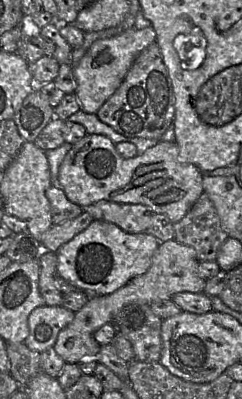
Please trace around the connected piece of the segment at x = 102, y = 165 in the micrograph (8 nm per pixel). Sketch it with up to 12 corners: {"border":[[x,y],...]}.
{"border":[[87,134],[57,183],[82,208],[143,204],[179,222],[204,193],[201,171],[159,140],[124,159]]}

